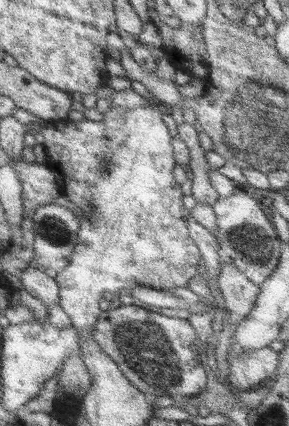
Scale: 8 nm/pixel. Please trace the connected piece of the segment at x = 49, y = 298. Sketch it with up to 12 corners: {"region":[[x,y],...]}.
{"region":[[40,266],[18,274],[27,292],[61,305],[60,283]]}

